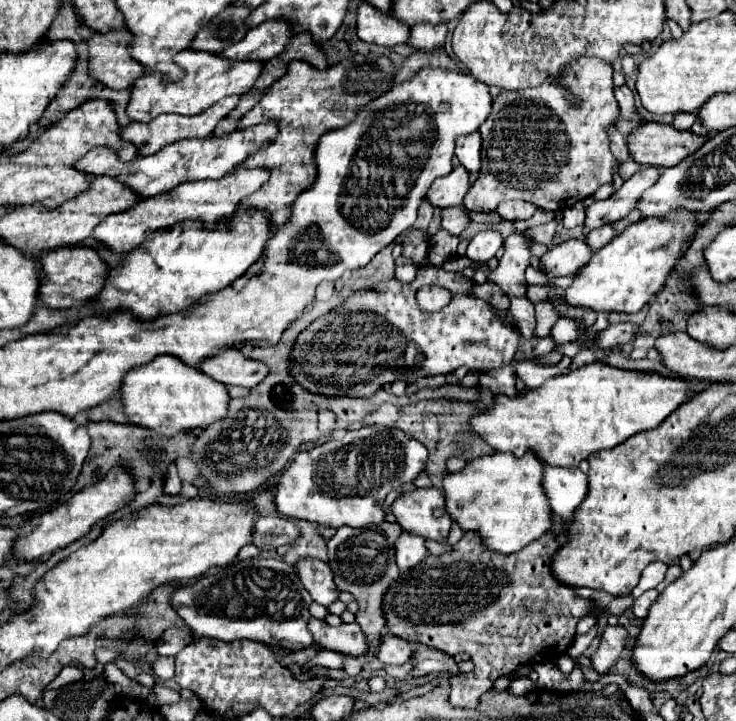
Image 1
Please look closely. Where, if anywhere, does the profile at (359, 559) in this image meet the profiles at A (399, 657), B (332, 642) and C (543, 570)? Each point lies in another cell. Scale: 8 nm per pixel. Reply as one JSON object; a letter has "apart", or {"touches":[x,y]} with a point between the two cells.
{"A":{"touches":[378,642]},"B":{"touches":[364,637]},"C":{"touches":[383,599]}}

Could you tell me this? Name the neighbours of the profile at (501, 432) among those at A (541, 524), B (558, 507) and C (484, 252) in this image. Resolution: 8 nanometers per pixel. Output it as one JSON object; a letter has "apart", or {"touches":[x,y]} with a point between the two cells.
{"A":{"touches":[523,455]},"B":{"touches":[561,466]},"C":"apart"}

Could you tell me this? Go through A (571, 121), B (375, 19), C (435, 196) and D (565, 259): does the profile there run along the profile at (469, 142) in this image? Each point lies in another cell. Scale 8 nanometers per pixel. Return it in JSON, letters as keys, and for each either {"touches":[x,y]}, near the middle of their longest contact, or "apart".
{"A":{"touches":[480,155]},"B":"apart","C":{"touches":[464,168]},"D":"apart"}

